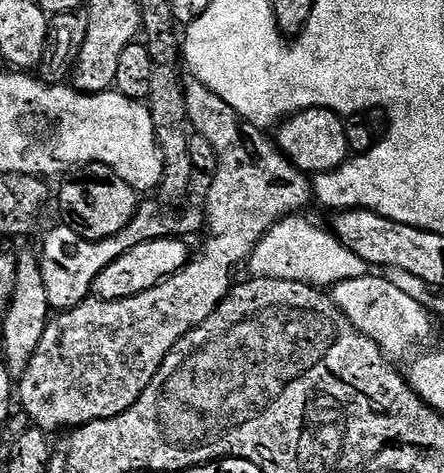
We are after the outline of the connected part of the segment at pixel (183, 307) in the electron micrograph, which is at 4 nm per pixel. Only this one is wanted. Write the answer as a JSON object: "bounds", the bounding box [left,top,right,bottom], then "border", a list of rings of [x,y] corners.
{"bounds":[17,79,313,431],"border":[[[187,79],[182,82],[183,95],[185,99],[185,111],[187,112],[187,124],[192,130],[195,129],[201,136],[207,140],[207,145],[211,148],[211,153],[215,156],[215,174],[211,177],[211,186],[207,189],[207,209],[205,208],[205,234],[207,233],[208,241],[199,249],[199,254],[192,256],[188,260],[187,266],[181,271],[177,271],[172,277],[167,277],[161,283],[157,283],[157,287],[149,287],[149,291],[141,291],[141,295],[133,295],[129,299],[117,299],[116,301],[100,301],[98,299],[88,299],[83,301],[77,307],[72,309],[64,309],[56,312],[50,318],[45,327],[45,335],[41,335],[41,343],[37,343],[37,351],[33,351],[33,359],[29,359],[29,367],[25,367],[22,377],[17,381],[17,401],[23,404],[23,409],[27,412],[27,417],[32,426],[44,431],[52,431],[51,429],[67,429],[87,425],[90,421],[100,421],[101,419],[109,419],[121,415],[129,407],[133,407],[133,403],[137,403],[137,399],[141,399],[141,395],[145,391],[145,387],[149,387],[149,383],[153,383],[153,375],[157,375],[157,371],[161,367],[161,363],[165,363],[165,359],[169,355],[169,351],[173,351],[175,344],[186,335],[189,331],[193,331],[201,323],[205,323],[205,319],[209,319],[209,315],[213,315],[215,308],[222,303],[228,293],[233,288],[233,280],[231,281],[231,272],[241,266],[248,260],[251,253],[257,247],[258,243],[266,235],[269,230],[274,227],[280,220],[289,216],[298,214],[303,211],[307,204],[313,201],[313,181],[308,174],[303,173],[297,166],[292,165],[282,152],[277,148],[274,140],[267,141],[267,137],[260,126],[254,125],[251,121],[246,121],[243,117],[237,115],[237,111],[233,111],[233,107],[229,107],[229,103],[225,103],[225,99],[221,99],[221,95],[217,95],[213,91],[209,91],[209,87],[205,87],[205,83],[194,79]]]}

